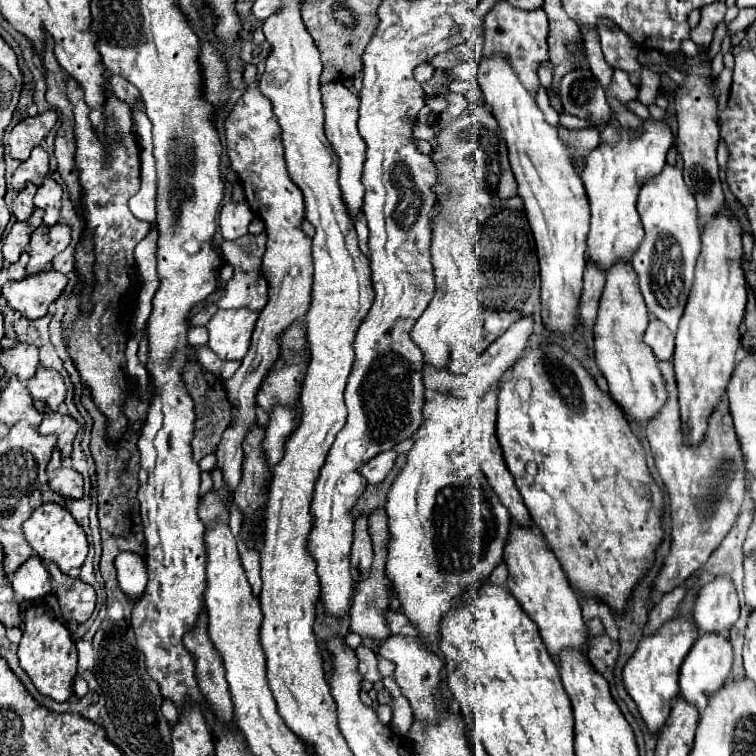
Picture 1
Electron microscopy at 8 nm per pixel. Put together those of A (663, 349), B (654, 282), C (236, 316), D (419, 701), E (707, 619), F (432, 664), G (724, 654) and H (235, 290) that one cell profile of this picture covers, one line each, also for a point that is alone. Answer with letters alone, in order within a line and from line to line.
A
B
C
D F
E
G
H

